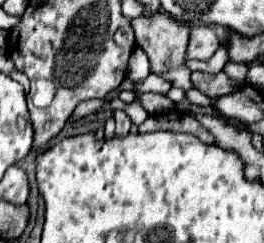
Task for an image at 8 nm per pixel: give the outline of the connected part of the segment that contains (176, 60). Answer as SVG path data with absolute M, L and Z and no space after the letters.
M138 16L132 20L132 28L134 28L134 36L140 48L146 50L152 70L166 78L172 86L182 88L182 90L190 90L192 88L192 80L190 80L190 70L184 66L184 52L186 52L186 44L188 44L188 28L184 24L180 24L174 18L168 16Z

